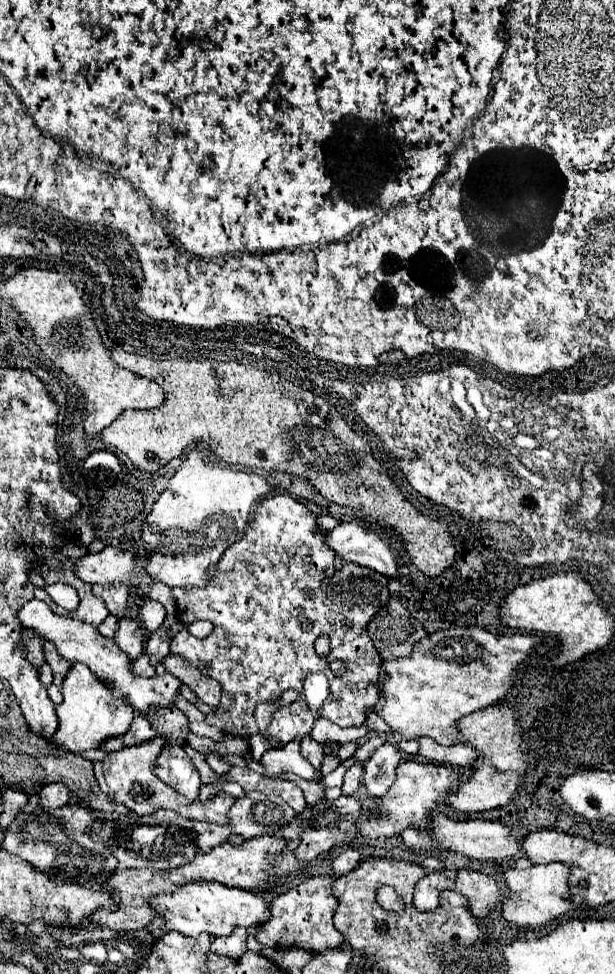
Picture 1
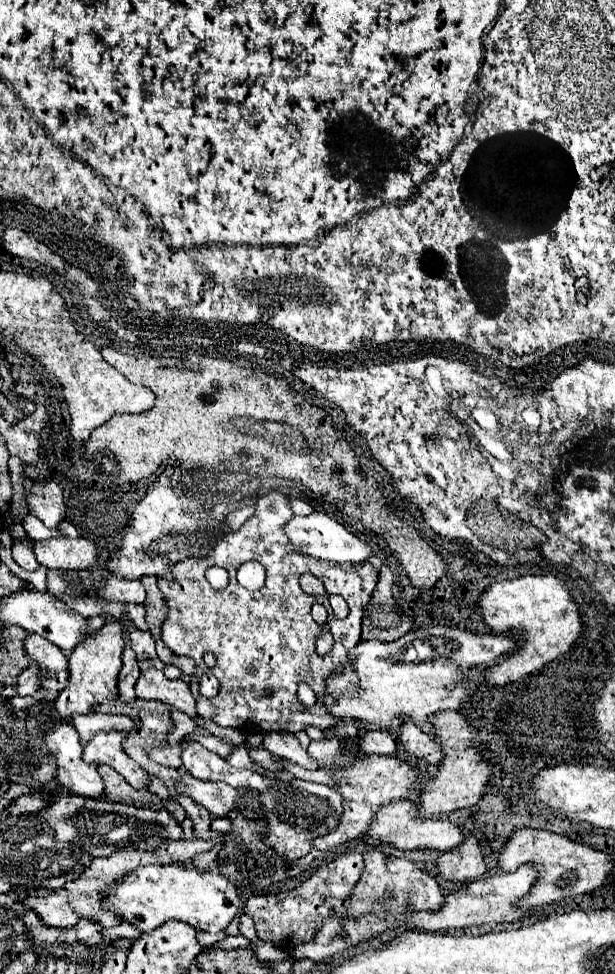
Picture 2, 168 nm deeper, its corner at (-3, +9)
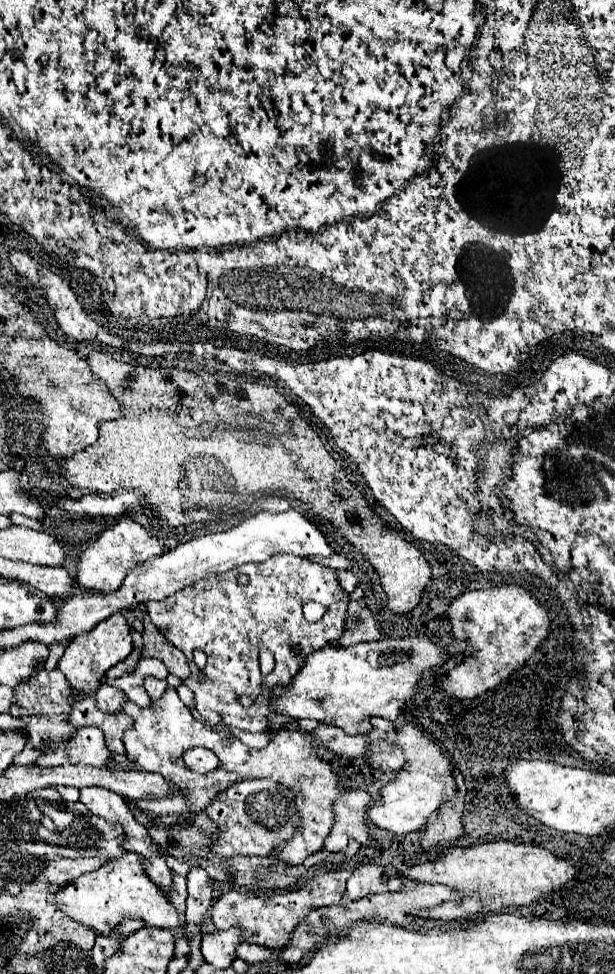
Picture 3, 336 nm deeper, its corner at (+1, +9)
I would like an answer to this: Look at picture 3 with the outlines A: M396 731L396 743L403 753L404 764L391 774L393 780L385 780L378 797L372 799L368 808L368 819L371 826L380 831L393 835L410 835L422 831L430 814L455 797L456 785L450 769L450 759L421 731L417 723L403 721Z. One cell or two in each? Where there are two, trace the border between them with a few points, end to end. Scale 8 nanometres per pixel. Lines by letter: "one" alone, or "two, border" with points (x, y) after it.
A: one

